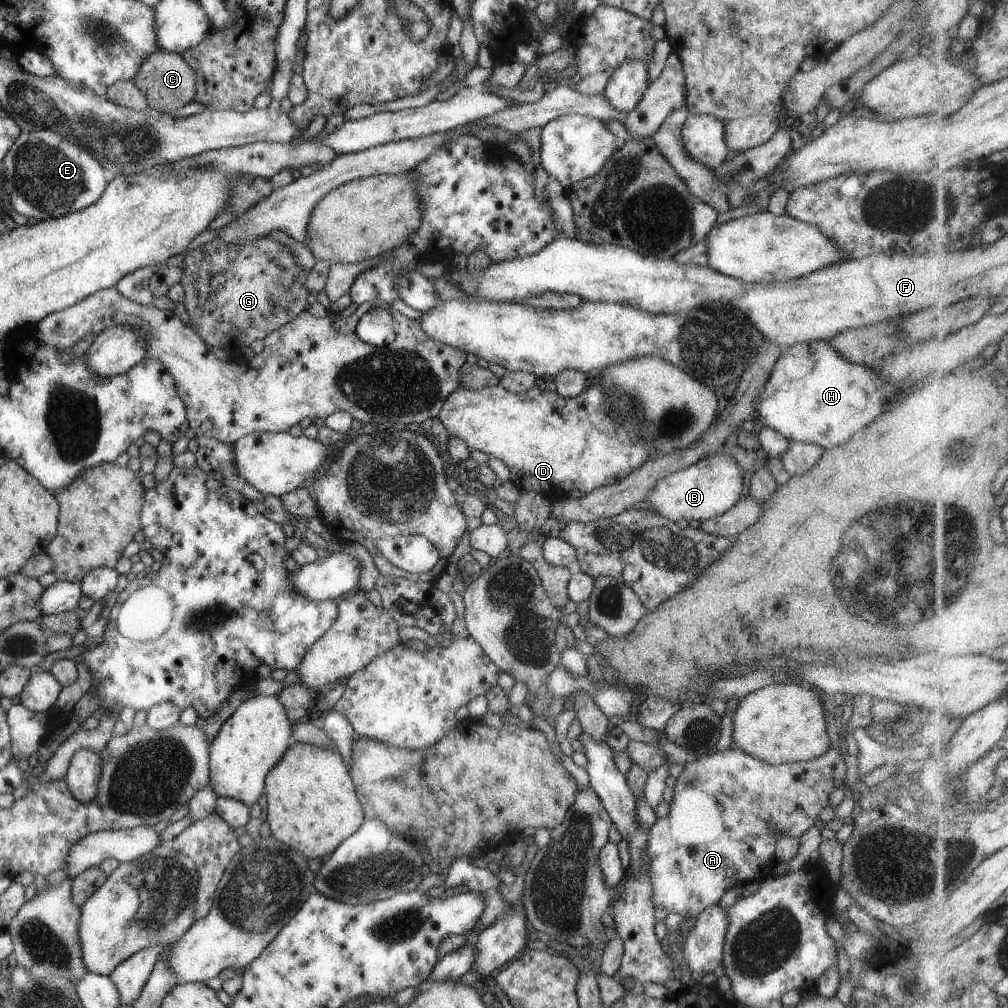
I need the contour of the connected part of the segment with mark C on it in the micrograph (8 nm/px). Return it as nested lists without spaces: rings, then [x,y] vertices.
[[[157,47],[157,50],[143,59],[134,76],[134,83],[145,96],[147,107],[169,114],[192,101],[196,96],[194,70],[176,52]]]

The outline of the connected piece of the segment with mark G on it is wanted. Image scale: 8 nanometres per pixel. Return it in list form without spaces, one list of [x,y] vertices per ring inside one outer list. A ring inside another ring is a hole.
[[[268,235],[243,244],[225,244],[215,237],[183,256],[180,283],[185,294],[182,304],[189,316],[189,327],[207,347],[221,349],[224,343],[232,344],[235,348],[249,346],[306,310],[308,292],[303,284],[305,276],[307,271],[297,266],[289,248]]]

